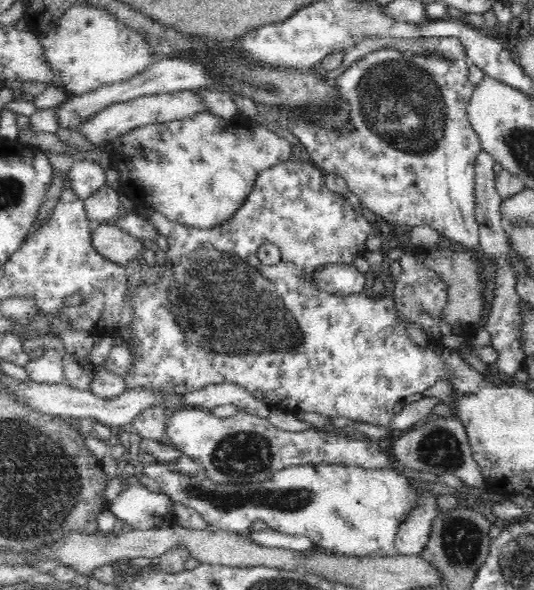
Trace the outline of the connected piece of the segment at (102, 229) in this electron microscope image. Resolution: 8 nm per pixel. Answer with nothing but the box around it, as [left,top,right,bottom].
[91,222,144,268]

